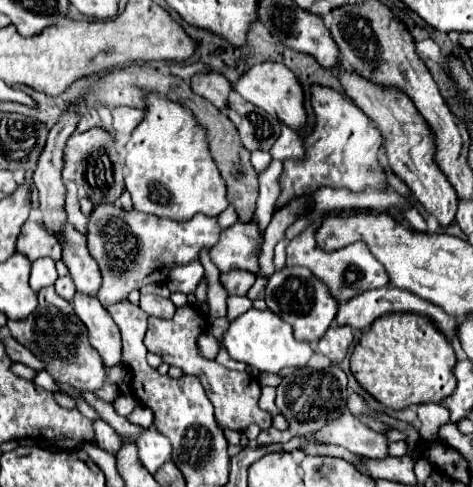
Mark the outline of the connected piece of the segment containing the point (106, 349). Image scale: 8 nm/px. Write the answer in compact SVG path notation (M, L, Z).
M76 293L72 299L76 315L84 321L90 331L90 345L104 357L104 365L112 367L120 363L120 331L116 323L108 315L108 311L100 305L98 297Z

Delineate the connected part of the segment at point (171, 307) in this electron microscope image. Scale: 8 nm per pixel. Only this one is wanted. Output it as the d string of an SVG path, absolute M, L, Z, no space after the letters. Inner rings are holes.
M142 295L140 297L140 307L154 317L160 319L170 319L176 313L176 305L170 299L158 297L158 295Z

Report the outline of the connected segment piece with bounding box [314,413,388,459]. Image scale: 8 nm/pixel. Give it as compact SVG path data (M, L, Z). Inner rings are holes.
M344 413L340 419L330 421L324 429L314 433L314 441L318 443L334 443L342 445L352 453L360 453L370 459L386 459L388 457L388 441L382 433L376 433L352 413Z

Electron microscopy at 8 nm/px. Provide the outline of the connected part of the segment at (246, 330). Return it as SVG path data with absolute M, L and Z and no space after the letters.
M250 309L230 321L230 327L224 331L222 345L226 347L228 355L236 361L246 363L248 367L256 371L268 371L268 373L278 373L284 367L302 367L308 363L308 359L314 355L314 349L308 343L300 343L292 335L292 327L284 323L276 313L270 309L258 311Z

